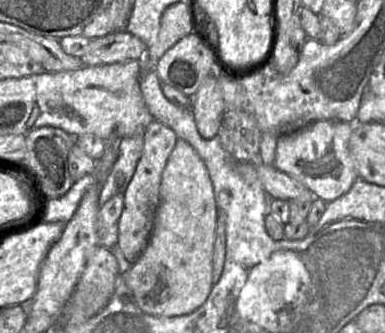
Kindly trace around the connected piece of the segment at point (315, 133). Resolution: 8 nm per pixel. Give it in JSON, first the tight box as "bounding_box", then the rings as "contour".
{"bounding_box":[273,120,359,203],"contour":[[[319,120],[278,137],[273,166],[305,185],[314,198],[326,203],[339,198],[359,179],[349,148],[353,124]]]}

